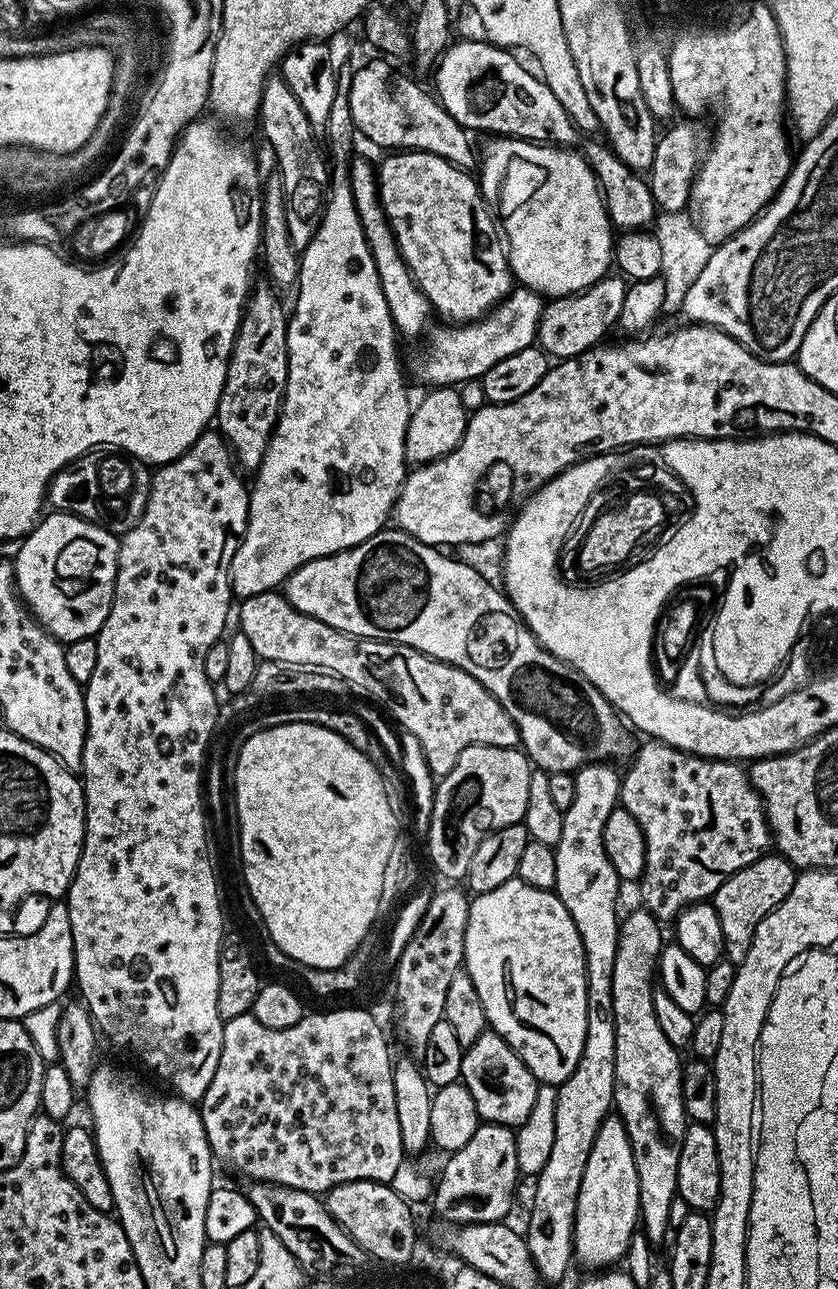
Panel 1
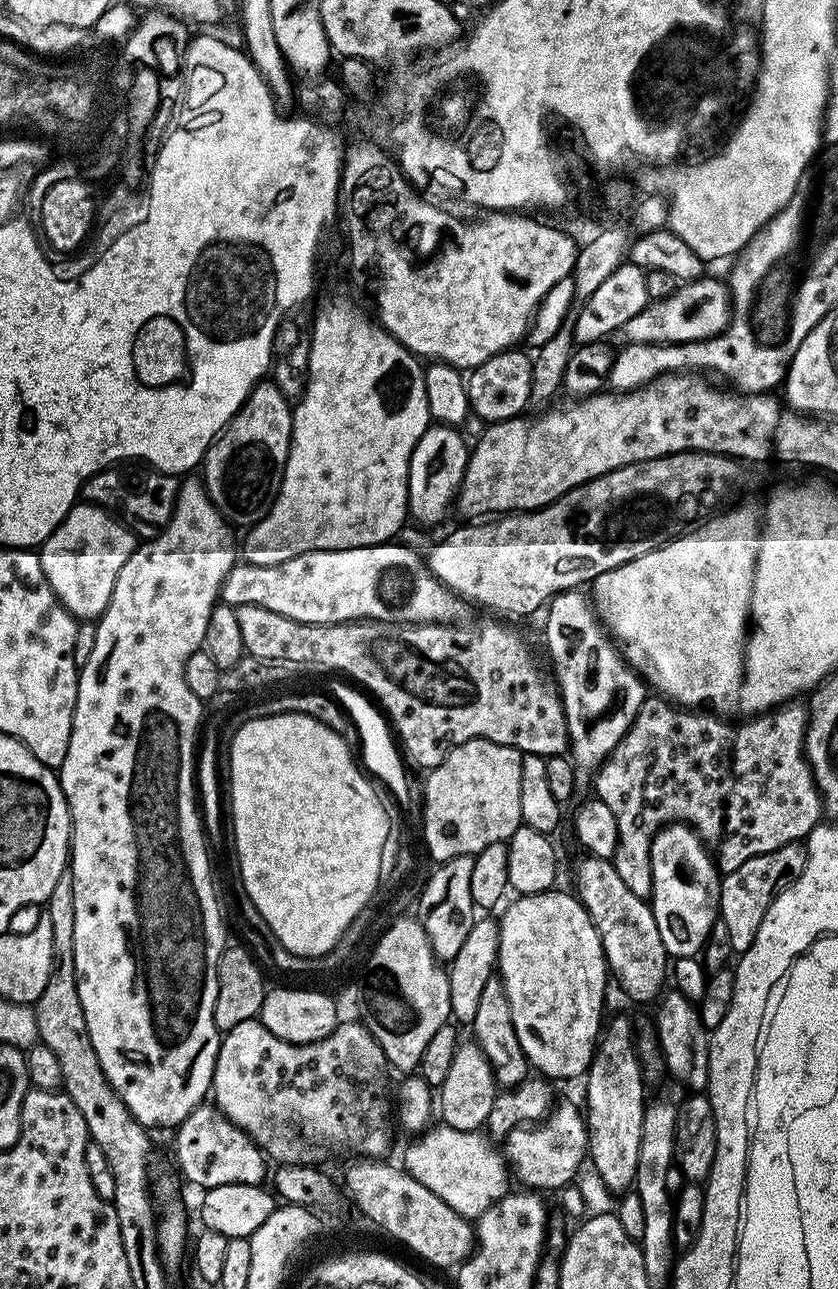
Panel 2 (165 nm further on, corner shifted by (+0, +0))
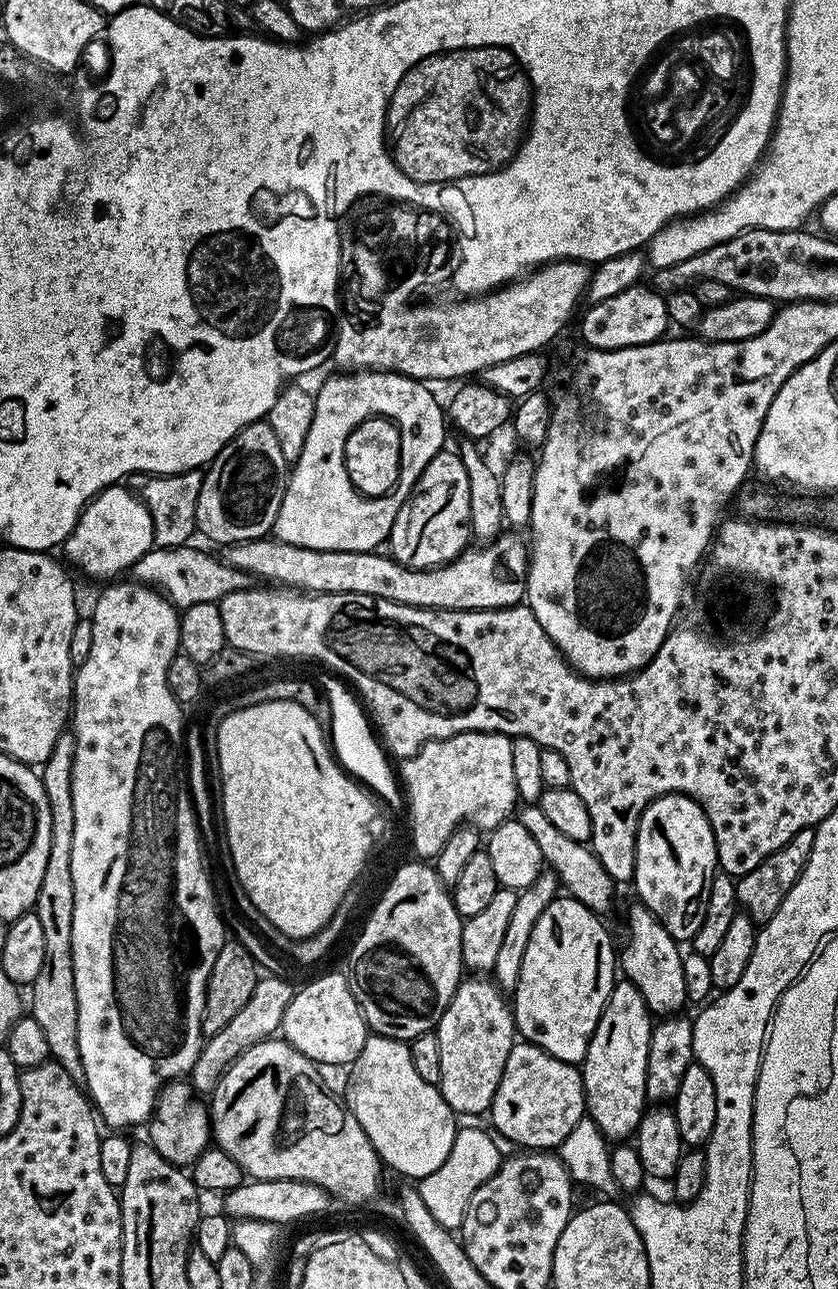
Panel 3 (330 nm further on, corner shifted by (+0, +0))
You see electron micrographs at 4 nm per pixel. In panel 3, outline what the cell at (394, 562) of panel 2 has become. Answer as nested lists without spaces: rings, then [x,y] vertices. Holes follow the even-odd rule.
[[[153,547],[152,551],[147,552],[137,564],[132,565],[131,579],[163,592],[180,610],[198,606],[198,602],[214,604],[226,598],[226,594],[234,594],[236,590],[246,590],[250,587],[250,577],[247,572],[230,566],[219,555],[211,556],[200,548],[192,547]]]

